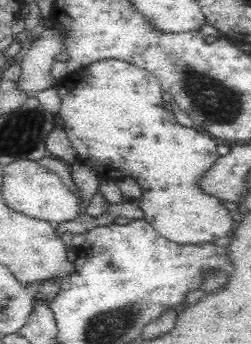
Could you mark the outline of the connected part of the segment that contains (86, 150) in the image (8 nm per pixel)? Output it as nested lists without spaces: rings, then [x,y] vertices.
[[[104,60],[64,76],[57,81],[56,90],[61,102],[58,115],[64,121],[62,128],[79,161],[96,170],[101,179],[131,177],[137,181],[142,193],[137,202],[144,212],[143,219],[160,235],[180,245],[202,246],[230,234],[235,223],[229,211],[221,200],[202,192],[198,186],[202,173],[219,158],[219,145],[209,134],[181,126],[170,117],[172,111],[163,101],[156,76],[122,60]]]

